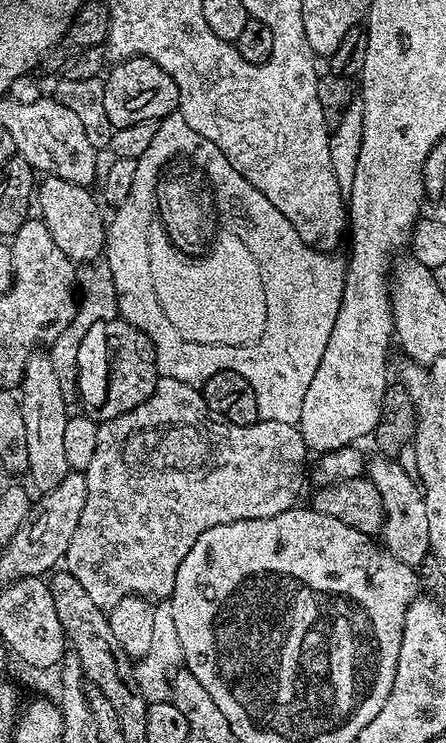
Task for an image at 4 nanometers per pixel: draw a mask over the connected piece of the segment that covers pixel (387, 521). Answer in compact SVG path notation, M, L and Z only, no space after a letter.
M396 458L369 459L366 464L366 476L378 486L378 494L382 494L384 503L384 527L382 529L383 547L398 562L406 562L420 566L424 559L430 556L430 522L426 522L426 502L421 485L414 479Z

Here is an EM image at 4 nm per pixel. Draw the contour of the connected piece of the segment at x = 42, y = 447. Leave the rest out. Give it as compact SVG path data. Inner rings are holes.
M33 354L24 363L24 376L18 385L18 395L22 406L22 419L26 425L26 447L28 451L27 475L32 476L32 484L37 493L54 490L58 482L70 471L65 455L65 427L70 417L69 401L62 398L62 386L58 386L58 376L54 374L51 355Z

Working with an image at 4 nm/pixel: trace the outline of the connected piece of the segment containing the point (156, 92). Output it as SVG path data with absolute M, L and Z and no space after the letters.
M132 56L113 63L107 69L103 82L106 118L110 118L113 129L134 126L136 122L159 122L179 109L180 95L174 78L170 78L170 74L166 74L158 62L150 62L150 58L145 56Z

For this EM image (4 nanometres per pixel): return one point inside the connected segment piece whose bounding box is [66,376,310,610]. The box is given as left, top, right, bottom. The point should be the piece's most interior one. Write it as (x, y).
(162, 474)

